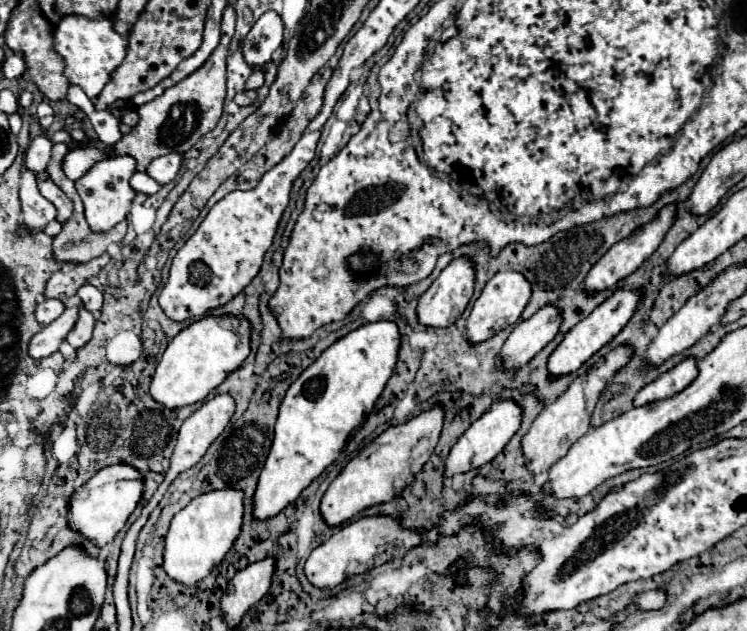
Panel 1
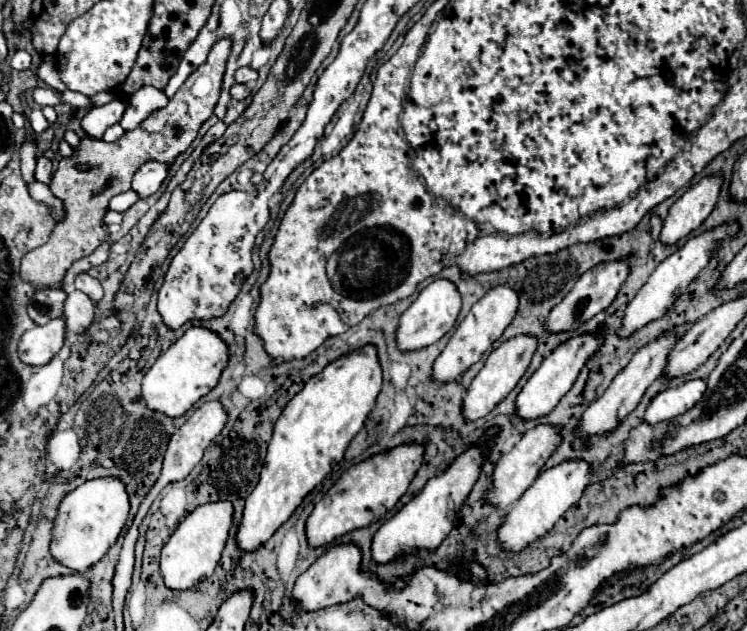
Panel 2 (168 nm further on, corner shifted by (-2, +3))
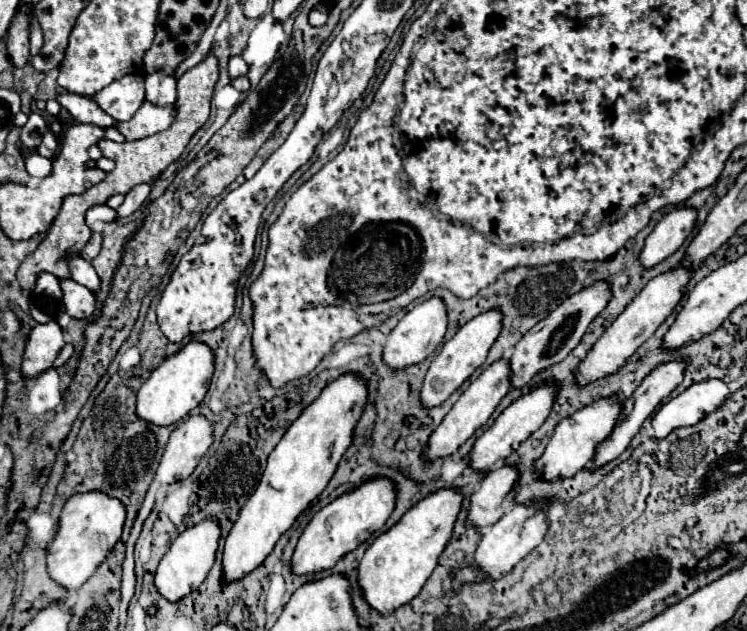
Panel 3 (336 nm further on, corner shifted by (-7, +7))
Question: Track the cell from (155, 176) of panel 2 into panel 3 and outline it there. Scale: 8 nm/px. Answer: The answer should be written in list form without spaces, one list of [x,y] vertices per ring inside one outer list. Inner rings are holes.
[[[150,183],[136,185],[130,193],[126,193],[124,203],[116,209],[116,221],[122,219],[122,217],[128,217],[128,215],[132,215],[132,213],[136,213],[136,211],[144,205],[148,193],[150,193]]]

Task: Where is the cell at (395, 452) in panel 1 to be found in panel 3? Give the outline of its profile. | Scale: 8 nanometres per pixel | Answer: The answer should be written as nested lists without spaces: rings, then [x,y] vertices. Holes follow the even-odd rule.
[[[372,479],[364,485],[356,487],[354,491],[338,497],[324,509],[320,509],[304,533],[298,539],[298,545],[294,549],[290,569],[294,575],[310,575],[310,573],[322,573],[332,569],[346,553],[354,551],[358,545],[362,545],[372,533],[380,531],[384,527],[386,519],[392,513],[396,501],[394,483],[390,479]]]

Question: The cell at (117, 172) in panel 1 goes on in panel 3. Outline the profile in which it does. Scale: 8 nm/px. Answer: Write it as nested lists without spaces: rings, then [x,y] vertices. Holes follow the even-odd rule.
[[[98,205],[98,207],[92,207],[88,213],[86,213],[86,223],[88,227],[92,227],[94,223],[106,223],[106,221],[114,221],[116,217],[116,211],[106,207],[106,205]]]

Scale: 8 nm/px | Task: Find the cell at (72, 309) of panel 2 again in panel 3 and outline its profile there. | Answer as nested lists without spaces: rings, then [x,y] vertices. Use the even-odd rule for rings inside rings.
[[[62,279],[60,287],[64,293],[64,307],[70,317],[74,317],[74,319],[92,317],[92,313],[96,309],[96,299],[90,289],[86,289],[84,285],[80,285],[72,279]]]

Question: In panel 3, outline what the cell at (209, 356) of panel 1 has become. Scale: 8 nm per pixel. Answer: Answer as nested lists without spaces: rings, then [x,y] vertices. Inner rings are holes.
[[[190,341],[176,355],[164,359],[164,363],[156,367],[150,379],[140,387],[138,397],[136,397],[138,419],[158,425],[158,427],[168,427],[184,419],[196,407],[196,401],[204,399],[212,373],[214,373],[214,355],[210,347],[200,341]]]

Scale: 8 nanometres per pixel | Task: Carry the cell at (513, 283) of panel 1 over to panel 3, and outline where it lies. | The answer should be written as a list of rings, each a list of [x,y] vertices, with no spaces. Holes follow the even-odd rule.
[[[488,311],[488,313],[478,315],[476,319],[468,321],[464,327],[460,327],[460,331],[450,341],[444,343],[442,351],[434,357],[434,361],[426,373],[426,379],[424,379],[424,385],[420,391],[422,407],[432,409],[432,407],[438,407],[440,403],[444,403],[486,361],[486,355],[488,355],[492,343],[496,341],[498,333],[500,333],[500,311]]]

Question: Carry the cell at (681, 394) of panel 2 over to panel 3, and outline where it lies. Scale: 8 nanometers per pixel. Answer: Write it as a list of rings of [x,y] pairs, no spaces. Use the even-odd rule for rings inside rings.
[[[720,379],[694,383],[678,397],[670,399],[652,419],[654,439],[668,437],[678,427],[692,427],[706,415],[714,413],[730,395],[728,385]]]

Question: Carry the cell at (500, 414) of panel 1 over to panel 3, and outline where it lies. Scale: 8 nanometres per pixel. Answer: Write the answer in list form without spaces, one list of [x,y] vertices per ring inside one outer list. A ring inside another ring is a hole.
[[[458,489],[436,491],[428,499],[416,503],[416,507],[412,507],[412,511],[392,527],[392,531],[380,535],[366,549],[358,567],[358,585],[370,609],[376,609],[380,615],[388,615],[396,607],[410,603],[420,593],[452,537],[452,527],[460,507],[462,495]]]

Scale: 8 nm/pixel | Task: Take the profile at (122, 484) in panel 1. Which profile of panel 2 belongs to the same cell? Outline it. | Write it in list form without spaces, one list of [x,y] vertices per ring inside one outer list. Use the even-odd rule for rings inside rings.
[[[99,477],[99,479],[85,481],[75,491],[67,493],[59,505],[59,513],[53,525],[51,555],[55,555],[59,563],[79,573],[89,569],[117,541],[121,529],[125,527],[127,515],[129,515],[129,495],[121,479]]]

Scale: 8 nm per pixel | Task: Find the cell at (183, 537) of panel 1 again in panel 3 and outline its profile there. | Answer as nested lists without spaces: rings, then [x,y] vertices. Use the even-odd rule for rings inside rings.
[[[206,519],[200,525],[190,527],[184,533],[180,533],[174,539],[174,543],[170,545],[168,553],[162,557],[162,561],[154,573],[154,585],[156,585],[158,593],[164,599],[168,599],[170,603],[176,603],[182,597],[196,591],[200,587],[200,583],[206,579],[210,567],[214,565],[218,539],[220,539],[220,525],[214,519]]]

